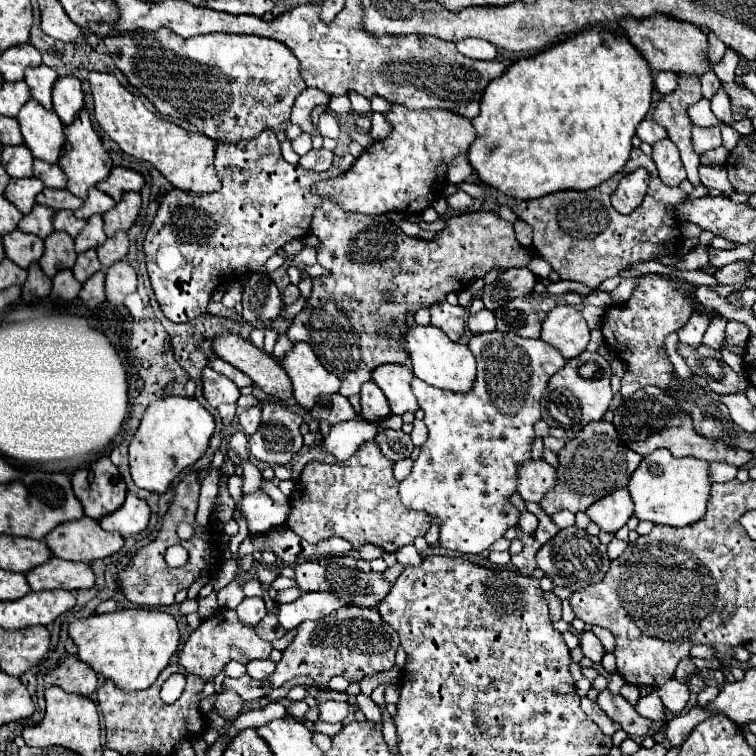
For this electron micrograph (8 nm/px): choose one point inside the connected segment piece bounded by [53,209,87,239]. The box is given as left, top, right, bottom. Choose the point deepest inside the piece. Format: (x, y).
(64, 220)

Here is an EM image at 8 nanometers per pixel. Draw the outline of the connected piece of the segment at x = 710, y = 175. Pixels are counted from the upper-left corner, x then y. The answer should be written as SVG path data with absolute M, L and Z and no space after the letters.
M705 165L699 167L699 179L709 189L719 189L723 195L733 195L735 187L731 187L727 179L727 171L723 165Z

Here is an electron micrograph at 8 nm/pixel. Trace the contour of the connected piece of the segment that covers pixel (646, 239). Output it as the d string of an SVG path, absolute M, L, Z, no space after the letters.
M641 149L631 151L623 173L637 167L645 167L651 173L651 181L641 207L629 215L619 215L609 199L619 183L621 173L589 191L559 191L531 201L517 201L499 191L493 191L491 195L497 203L507 205L517 213L519 219L533 227L533 247L545 261L553 265L553 271L557 271L561 279L599 285L599 281L619 275L635 263L657 259L661 255L675 255L683 243L679 221L675 219L673 209L687 199L687 193L681 187L667 187L661 183L653 159L641 153Z

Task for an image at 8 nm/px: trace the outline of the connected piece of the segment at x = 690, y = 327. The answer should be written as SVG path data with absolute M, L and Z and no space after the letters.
M691 299L691 307L693 307L693 313L691 313L691 319L687 321L685 327L681 327L677 331L679 335L679 341L689 345L689 347L699 347L701 341L703 341L703 335L709 327L709 319L707 315L699 315L699 301L697 299Z

